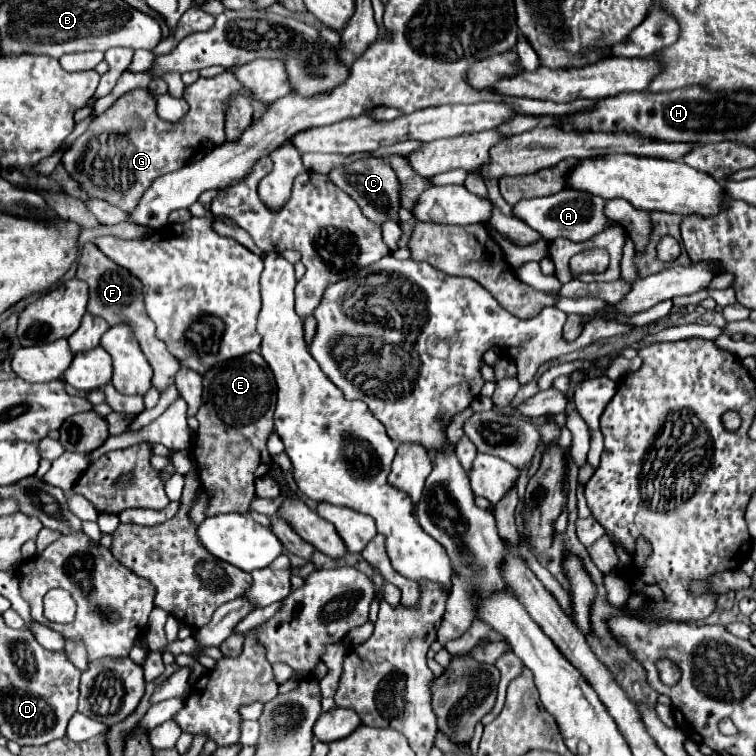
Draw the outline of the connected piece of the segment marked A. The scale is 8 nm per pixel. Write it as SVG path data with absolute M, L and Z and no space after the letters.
M565 188L559 194L545 196L545 198L531 198L517 202L513 206L513 212L519 220L529 224L533 230L537 230L545 240L555 238L567 238L573 242L585 242L587 238L593 238L595 234L603 232L609 224L609 218L605 216L605 200L599 196L593 196L583 190Z

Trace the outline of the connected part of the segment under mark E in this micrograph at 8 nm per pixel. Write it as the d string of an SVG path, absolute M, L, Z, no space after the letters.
M249 352L245 356L225 360L215 364L207 374L203 374L203 404L199 406L195 418L199 420L199 430L195 432L195 444L193 444L193 456L197 462L201 486L209 494L209 504L205 510L205 516L217 516L221 512L247 512L247 506L251 498L255 496L253 482L259 476L265 476L273 460L265 448L267 434L273 432L273 410L275 410L275 398L277 398L277 386L271 374L269 364L263 360L259 352Z

